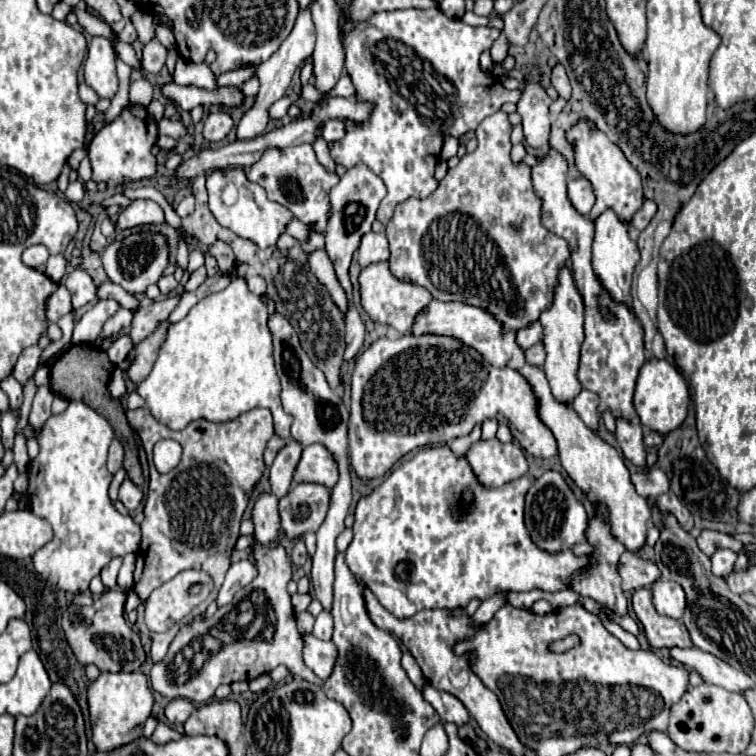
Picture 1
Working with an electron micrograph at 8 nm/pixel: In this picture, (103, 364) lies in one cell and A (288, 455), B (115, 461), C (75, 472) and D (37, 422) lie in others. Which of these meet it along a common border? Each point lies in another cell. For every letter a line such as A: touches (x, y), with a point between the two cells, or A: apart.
A: apart
B: touches (123, 449)
C: touches (99, 414)
D: touches (51, 389)

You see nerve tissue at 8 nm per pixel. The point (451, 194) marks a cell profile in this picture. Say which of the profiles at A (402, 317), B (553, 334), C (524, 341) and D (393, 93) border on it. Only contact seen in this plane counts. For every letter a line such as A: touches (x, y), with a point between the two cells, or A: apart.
A: touches (408, 281)
B: touches (554, 292)
C: touches (528, 326)
D: touches (408, 198)

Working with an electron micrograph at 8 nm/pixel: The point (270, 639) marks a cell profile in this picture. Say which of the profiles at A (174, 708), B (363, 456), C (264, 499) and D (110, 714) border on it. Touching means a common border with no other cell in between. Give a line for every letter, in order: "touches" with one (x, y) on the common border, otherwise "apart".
A: touches (185, 698)
B: apart
C: touches (264, 543)
D: touches (149, 684)

